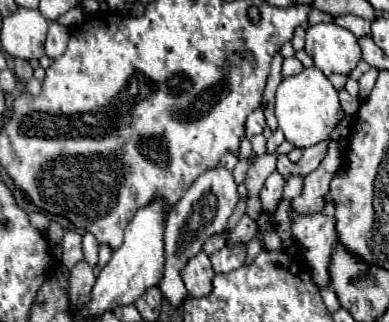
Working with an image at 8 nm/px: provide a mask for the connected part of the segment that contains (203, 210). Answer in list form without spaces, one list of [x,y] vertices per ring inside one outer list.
[[[215,167],[205,171],[201,177],[193,181],[193,185],[185,191],[185,195],[173,205],[173,213],[169,213],[169,225],[165,225],[165,269],[163,279],[159,283],[159,289],[163,297],[171,305],[181,305],[185,301],[185,285],[181,281],[181,267],[185,261],[193,255],[197,255],[205,243],[207,237],[221,233],[227,227],[229,217],[235,211],[237,205],[237,185],[233,179],[233,173],[225,167]]]

